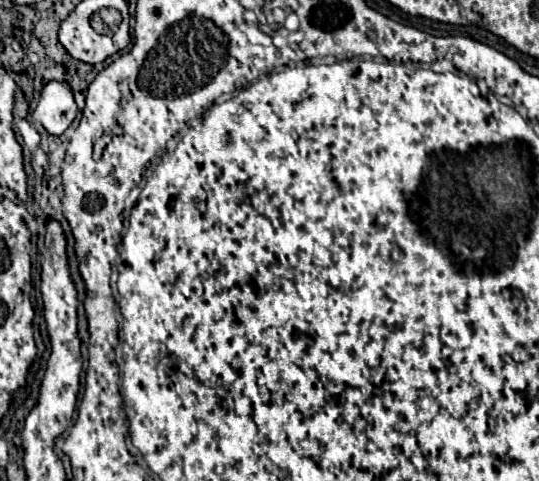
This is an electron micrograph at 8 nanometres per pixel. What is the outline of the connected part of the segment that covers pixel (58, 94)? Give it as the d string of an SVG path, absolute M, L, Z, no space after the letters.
M51 81L43 87L39 103L33 111L33 121L41 125L49 135L61 135L73 123L77 105L67 83Z

